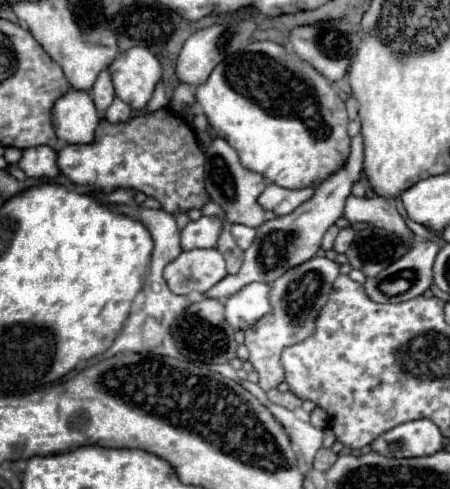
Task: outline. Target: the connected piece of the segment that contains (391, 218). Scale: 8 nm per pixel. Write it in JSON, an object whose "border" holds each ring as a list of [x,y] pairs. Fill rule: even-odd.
{"border":[[[349,195],[345,199],[343,217],[349,223],[371,223],[375,227],[399,233],[399,237],[403,237],[403,241],[413,243],[413,233],[407,229],[405,221],[399,217],[395,203],[385,197],[367,199],[367,197]]]}

